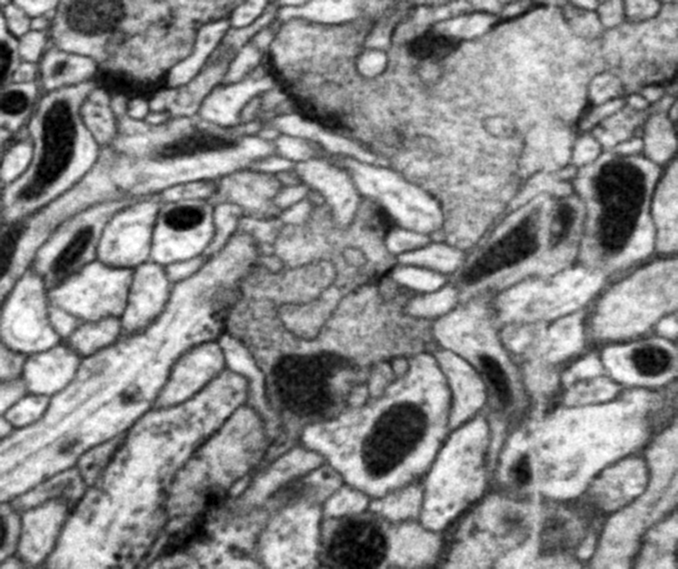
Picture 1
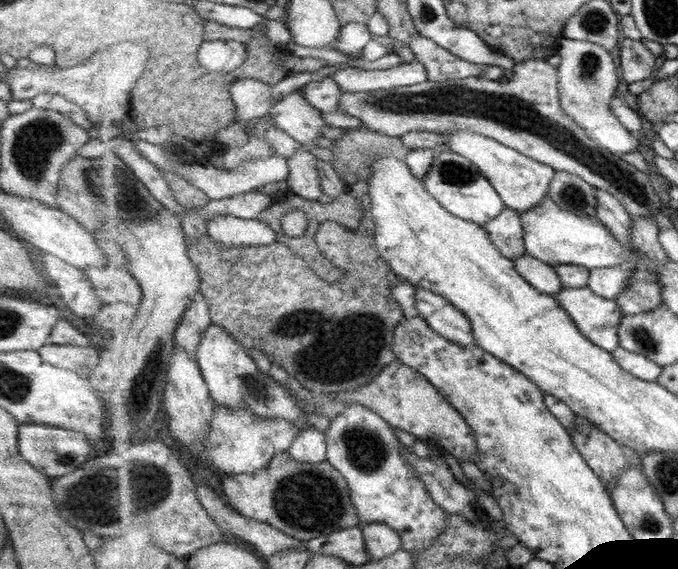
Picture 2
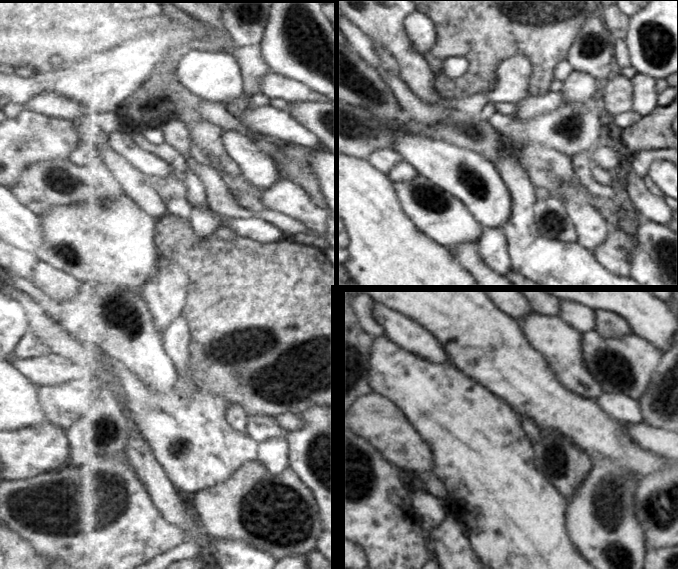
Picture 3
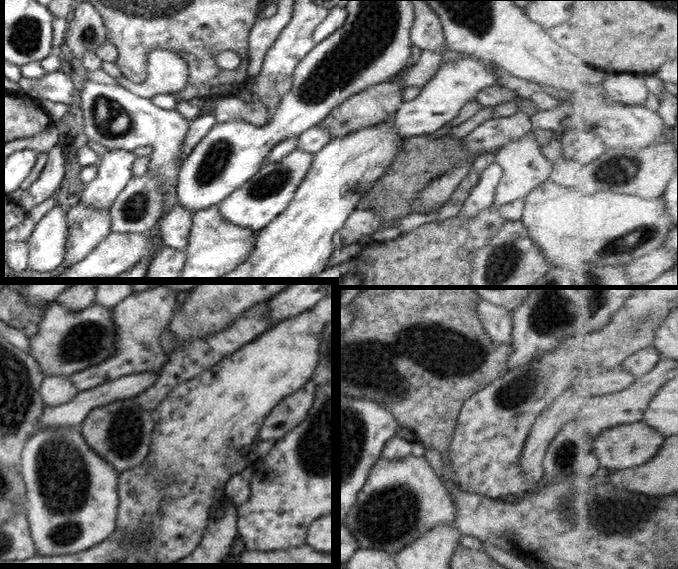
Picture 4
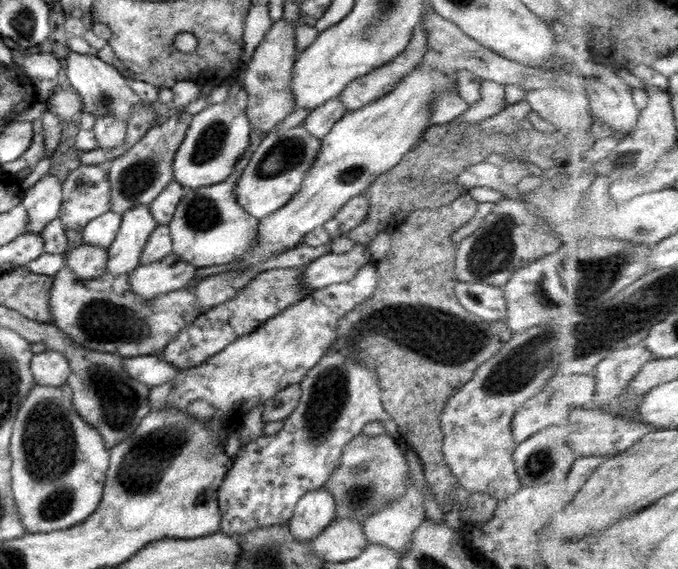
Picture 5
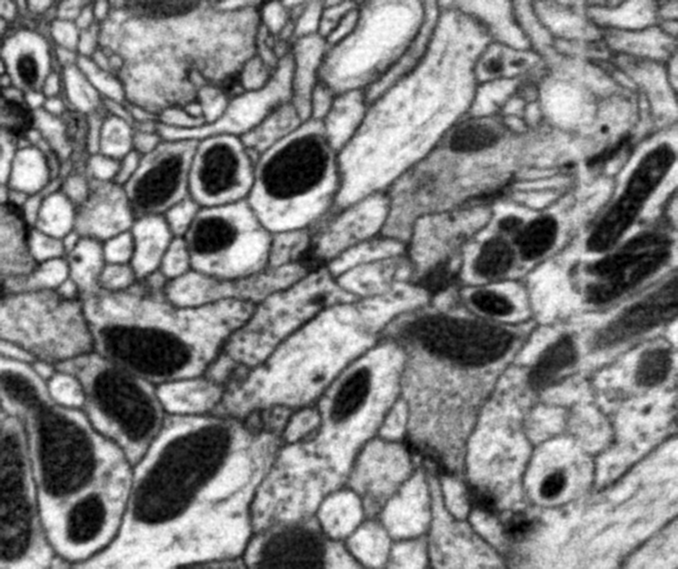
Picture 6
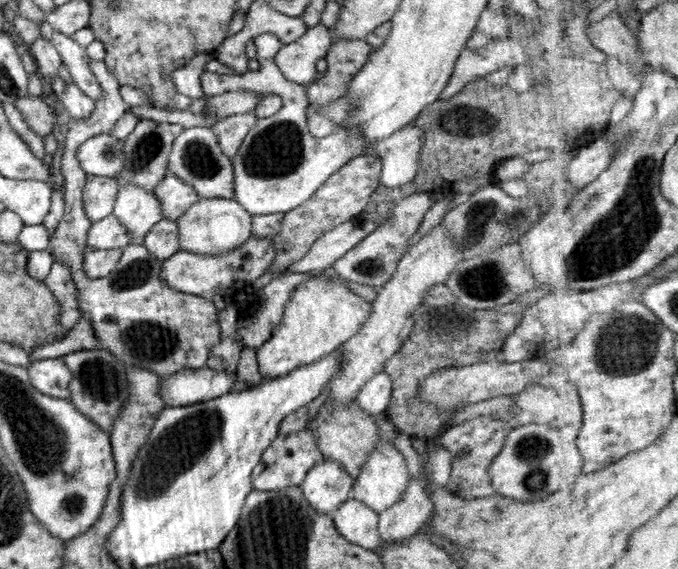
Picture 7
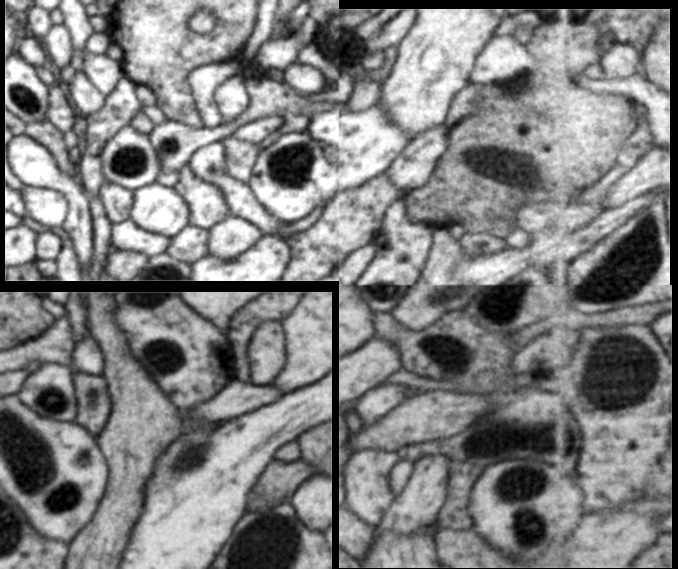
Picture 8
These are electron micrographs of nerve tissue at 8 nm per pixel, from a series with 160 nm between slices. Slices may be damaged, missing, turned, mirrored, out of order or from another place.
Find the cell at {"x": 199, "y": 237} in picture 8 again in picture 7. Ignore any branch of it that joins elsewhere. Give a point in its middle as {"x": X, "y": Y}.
{"x": 163, "y": 241}

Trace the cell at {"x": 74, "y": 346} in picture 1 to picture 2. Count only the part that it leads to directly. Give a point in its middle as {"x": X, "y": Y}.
{"x": 542, "y": 276}

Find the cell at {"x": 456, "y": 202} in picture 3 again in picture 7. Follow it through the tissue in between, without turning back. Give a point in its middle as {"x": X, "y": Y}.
{"x": 279, "y": 166}

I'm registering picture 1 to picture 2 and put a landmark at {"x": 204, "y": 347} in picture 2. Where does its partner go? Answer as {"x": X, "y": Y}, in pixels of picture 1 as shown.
{"x": 452, "y": 386}

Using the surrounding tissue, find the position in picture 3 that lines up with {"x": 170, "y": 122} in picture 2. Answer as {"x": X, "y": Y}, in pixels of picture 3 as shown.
{"x": 155, "y": 136}

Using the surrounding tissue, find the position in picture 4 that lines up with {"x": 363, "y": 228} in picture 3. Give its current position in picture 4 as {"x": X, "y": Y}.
{"x": 317, "y": 220}

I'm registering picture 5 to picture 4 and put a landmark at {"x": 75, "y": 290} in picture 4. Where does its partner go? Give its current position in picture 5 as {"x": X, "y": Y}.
{"x": 71, "y": 269}

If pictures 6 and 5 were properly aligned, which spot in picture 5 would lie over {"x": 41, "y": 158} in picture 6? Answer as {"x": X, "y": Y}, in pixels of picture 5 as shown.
{"x": 36, "y": 129}

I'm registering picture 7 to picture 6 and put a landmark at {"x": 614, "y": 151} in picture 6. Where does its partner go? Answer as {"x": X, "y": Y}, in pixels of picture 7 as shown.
{"x": 590, "y": 131}

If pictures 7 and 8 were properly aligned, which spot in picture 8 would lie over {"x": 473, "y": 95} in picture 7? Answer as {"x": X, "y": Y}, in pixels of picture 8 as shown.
{"x": 479, "y": 130}

